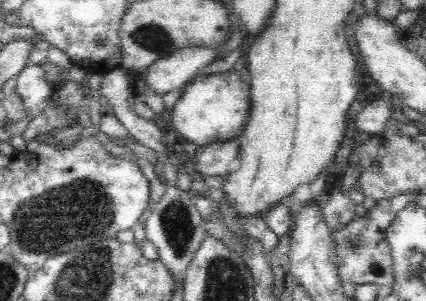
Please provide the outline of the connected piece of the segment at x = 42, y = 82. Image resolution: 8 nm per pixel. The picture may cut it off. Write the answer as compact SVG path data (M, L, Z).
M29 63L18 73L16 93L22 98L26 111L35 112L40 103L55 99L55 86L45 78L40 64Z

